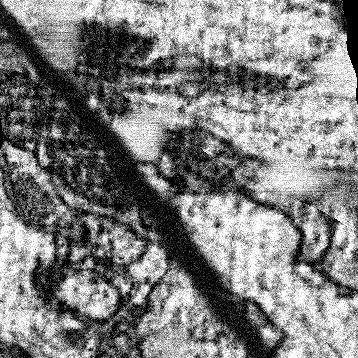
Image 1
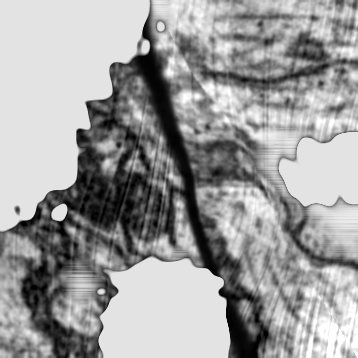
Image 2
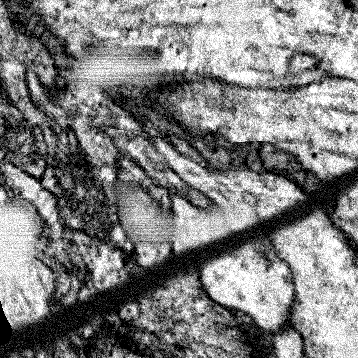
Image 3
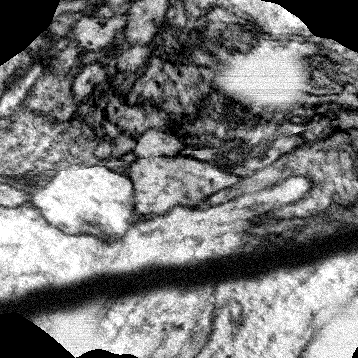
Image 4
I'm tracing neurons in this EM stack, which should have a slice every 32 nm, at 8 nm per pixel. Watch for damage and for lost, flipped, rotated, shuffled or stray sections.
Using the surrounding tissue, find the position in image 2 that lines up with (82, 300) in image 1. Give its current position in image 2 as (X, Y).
(77, 322)

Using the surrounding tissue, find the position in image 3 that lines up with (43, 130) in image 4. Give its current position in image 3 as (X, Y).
(156, 297)

